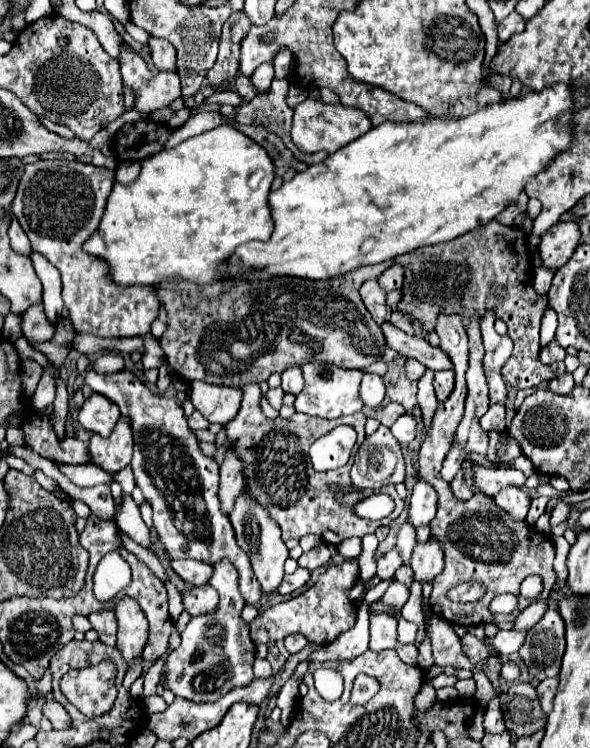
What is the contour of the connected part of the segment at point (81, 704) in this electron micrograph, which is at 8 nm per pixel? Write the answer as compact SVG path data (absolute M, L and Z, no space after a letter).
M111 660L63 676L61 690L85 716L99 716L113 706L118 695L115 686L116 665Z

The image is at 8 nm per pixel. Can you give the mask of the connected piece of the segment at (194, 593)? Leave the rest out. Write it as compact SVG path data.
M209 584L183 592L183 606L191 616L199 616L199 614L207 614L207 612L215 610L217 602L219 602L219 598Z

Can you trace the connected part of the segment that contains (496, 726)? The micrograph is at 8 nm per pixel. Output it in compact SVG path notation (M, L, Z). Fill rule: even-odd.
M501 696L493 698L489 704L487 704L487 710L485 710L485 732L505 732L505 718L503 718L503 710L501 710Z

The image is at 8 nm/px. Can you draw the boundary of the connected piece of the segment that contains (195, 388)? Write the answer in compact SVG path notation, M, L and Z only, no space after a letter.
M207 382L191 384L191 400L193 406L209 420L225 426L231 418L237 416L243 400L241 388L215 386Z

